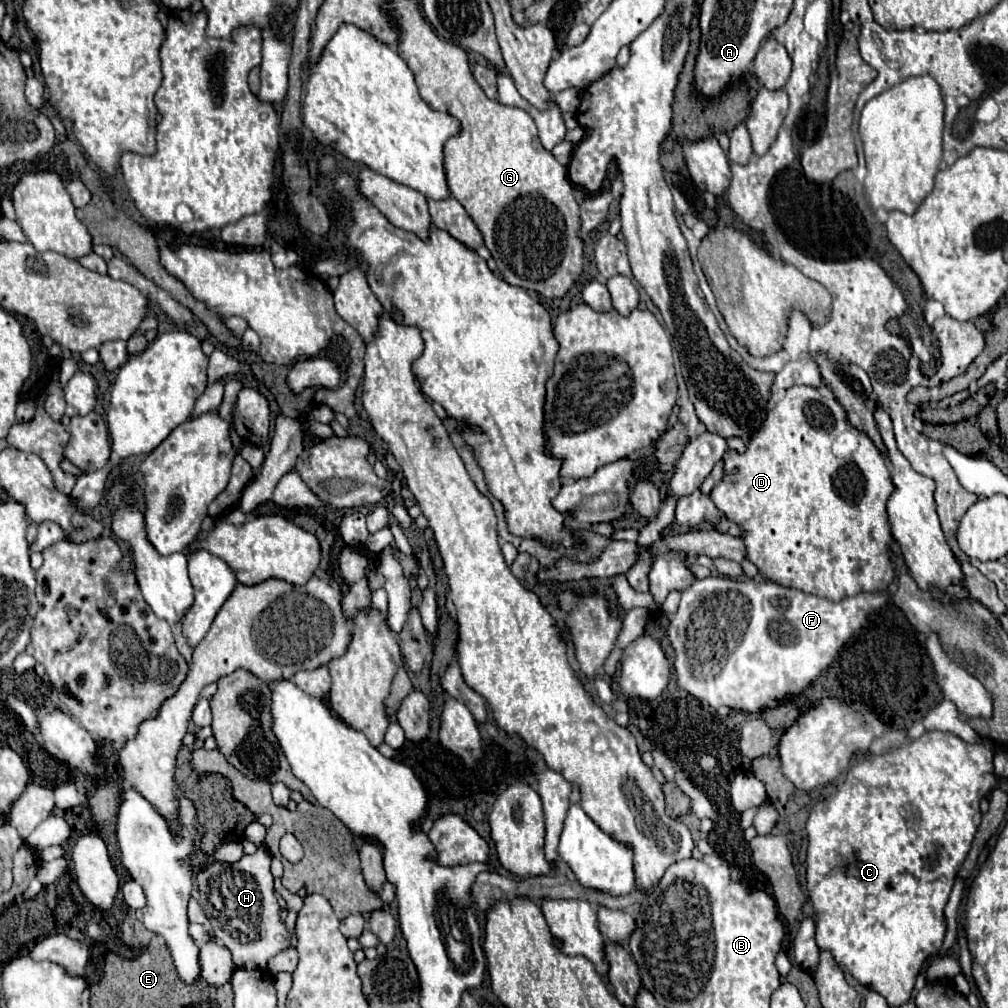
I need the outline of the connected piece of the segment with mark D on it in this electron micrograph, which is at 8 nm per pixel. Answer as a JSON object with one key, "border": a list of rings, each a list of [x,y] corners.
{"border":[[[794,385],[768,411],[762,429],[750,437],[746,451],[740,455],[730,449],[724,455],[726,477],[712,489],[714,505],[746,531],[742,539],[748,559],[762,575],[784,587],[794,587],[830,601],[886,589],[894,577],[888,551],[892,533],[886,515],[886,501],[892,493],[890,471],[882,453],[864,433],[858,433],[858,449],[848,459],[836,457],[832,445],[846,431],[858,433],[848,423],[846,411],[836,399],[822,397],[816,387]]]}

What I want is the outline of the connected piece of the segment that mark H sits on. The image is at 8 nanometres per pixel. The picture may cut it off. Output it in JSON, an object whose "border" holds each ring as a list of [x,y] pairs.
{"border":[[[262,845],[256,849],[256,853],[244,855],[236,863],[208,861],[196,873],[200,905],[212,923],[214,937],[228,947],[238,969],[268,971],[268,961],[290,947],[292,935],[280,919],[270,861],[272,857]]]}

